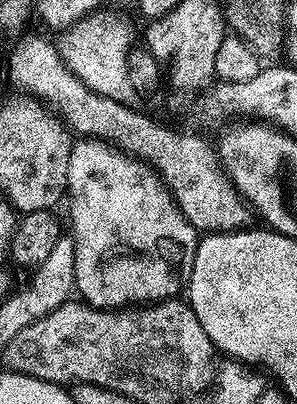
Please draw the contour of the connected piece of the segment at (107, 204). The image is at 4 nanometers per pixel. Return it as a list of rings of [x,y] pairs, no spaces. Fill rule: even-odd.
[[[81,138],[74,143],[69,161],[67,162],[67,204],[69,200],[69,220],[73,223],[71,235],[75,246],[75,292],[84,303],[90,308],[100,308],[102,310],[124,310],[130,306],[149,306],[159,300],[168,300],[182,295],[186,287],[189,271],[193,265],[193,255],[197,249],[199,233],[196,228],[187,222],[187,218],[179,210],[173,201],[168,189],[161,183],[160,177],[147,164],[142,164],[140,160],[125,155],[120,150],[114,150],[110,145],[92,138]]]

